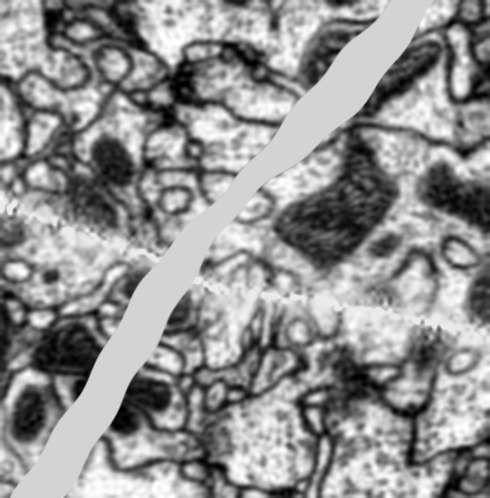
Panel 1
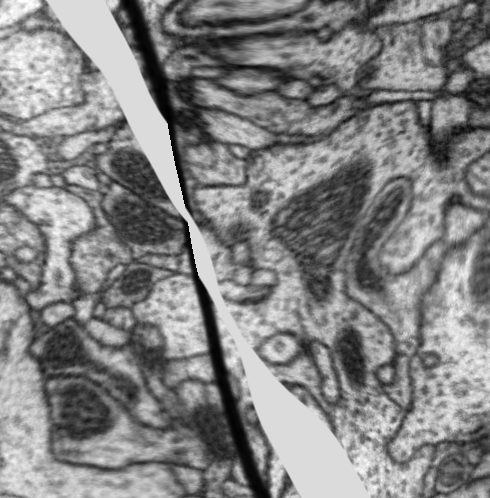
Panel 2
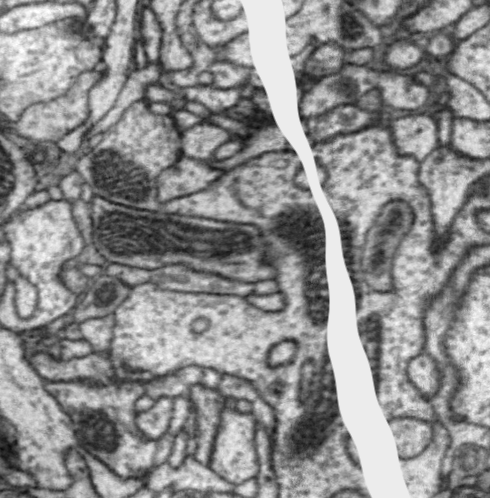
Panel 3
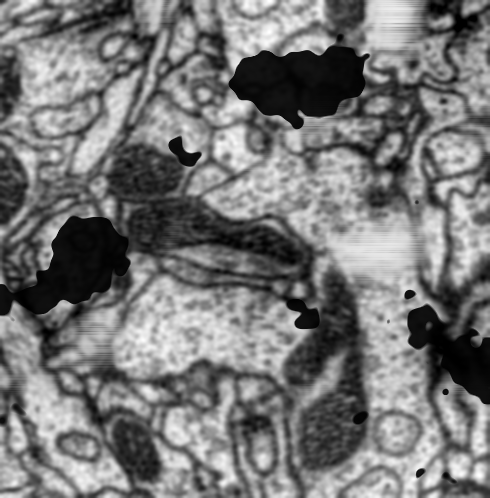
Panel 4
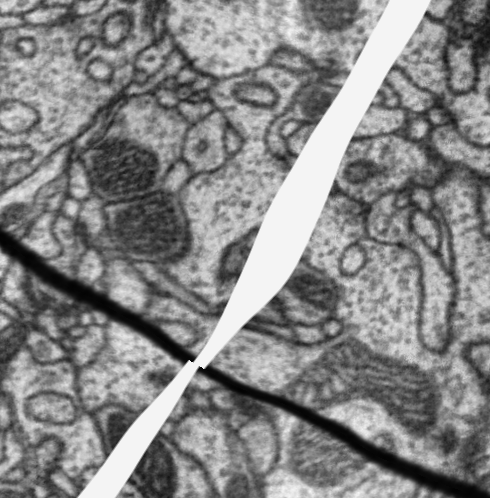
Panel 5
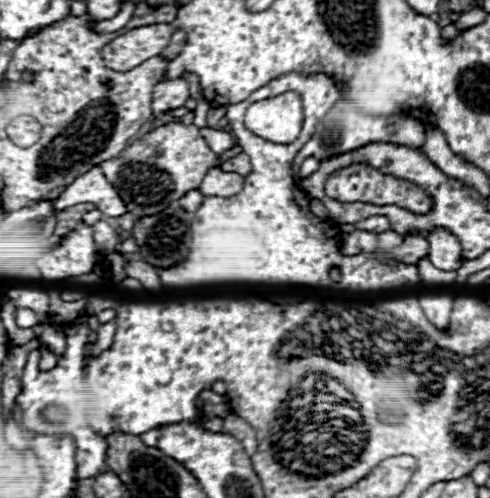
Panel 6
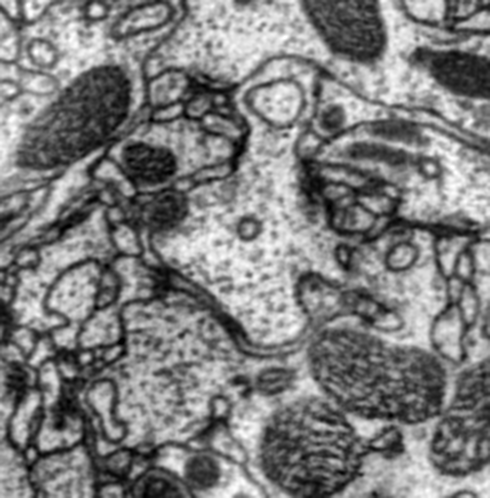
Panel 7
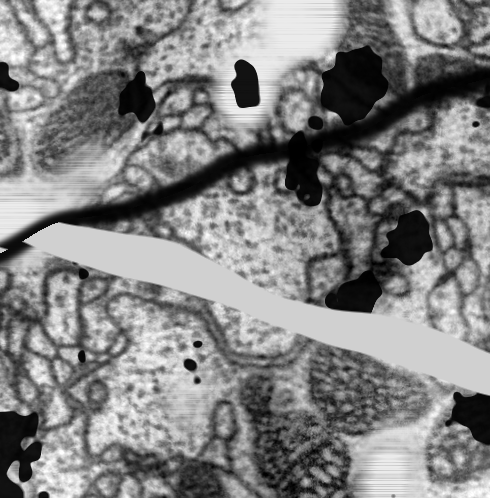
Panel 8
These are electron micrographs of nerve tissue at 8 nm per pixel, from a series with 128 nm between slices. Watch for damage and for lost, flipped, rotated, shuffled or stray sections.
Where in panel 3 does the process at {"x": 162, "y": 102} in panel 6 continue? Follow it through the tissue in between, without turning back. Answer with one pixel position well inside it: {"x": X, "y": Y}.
{"x": 151, "y": 33}

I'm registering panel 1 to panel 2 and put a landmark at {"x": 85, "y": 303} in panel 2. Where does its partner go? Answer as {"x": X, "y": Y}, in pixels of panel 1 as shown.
{"x": 85, "y": 310}

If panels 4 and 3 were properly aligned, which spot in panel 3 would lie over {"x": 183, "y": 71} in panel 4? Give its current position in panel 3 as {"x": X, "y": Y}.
{"x": 157, "y": 84}

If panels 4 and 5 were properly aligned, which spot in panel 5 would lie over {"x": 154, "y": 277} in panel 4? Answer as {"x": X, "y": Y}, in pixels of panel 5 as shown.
{"x": 148, "y": 296}

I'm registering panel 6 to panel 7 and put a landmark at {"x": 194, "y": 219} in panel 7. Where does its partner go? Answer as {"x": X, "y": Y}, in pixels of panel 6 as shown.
{"x": 195, "y": 245}

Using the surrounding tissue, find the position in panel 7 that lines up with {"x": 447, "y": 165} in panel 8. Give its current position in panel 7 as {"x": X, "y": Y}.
{"x": 453, "y": 213}

